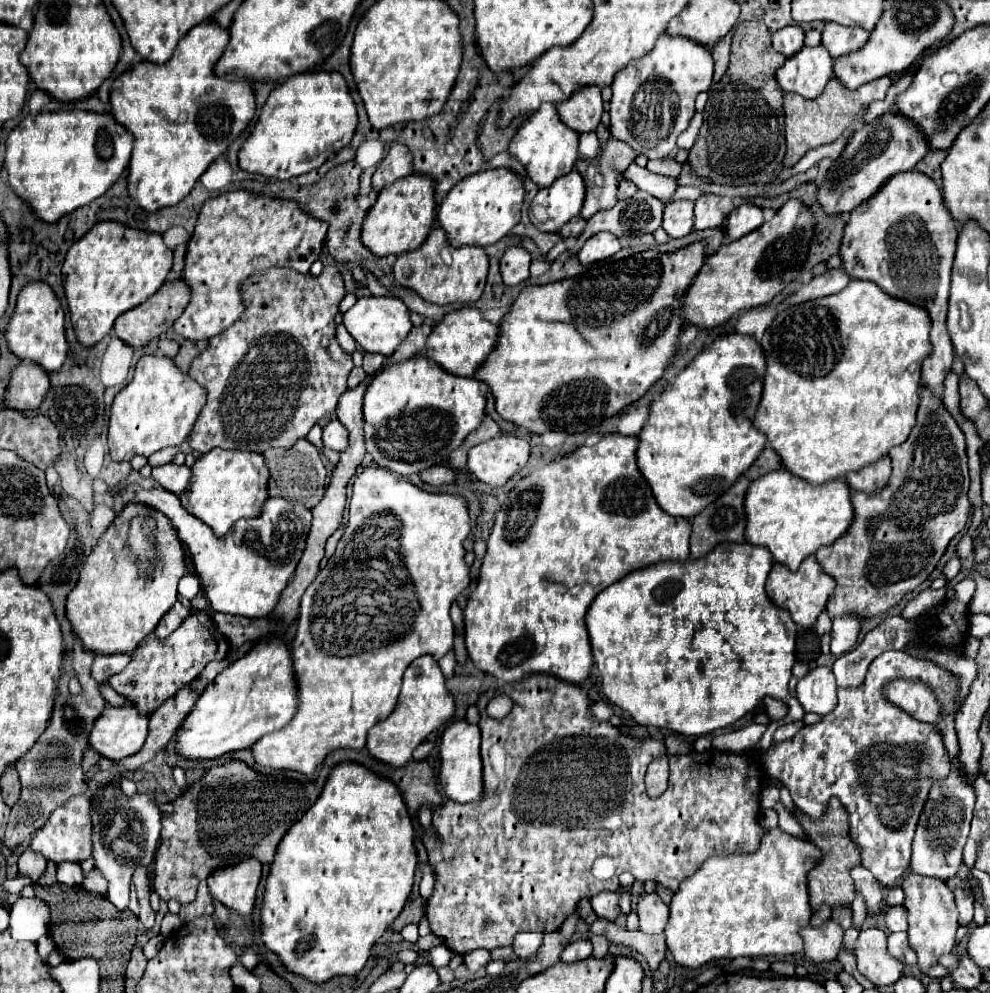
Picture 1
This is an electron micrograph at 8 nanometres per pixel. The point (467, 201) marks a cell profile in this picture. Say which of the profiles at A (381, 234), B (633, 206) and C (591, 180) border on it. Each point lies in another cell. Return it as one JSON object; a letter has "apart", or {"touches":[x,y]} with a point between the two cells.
{"A":{"touches":[435,213]},"B":"apart","C":"apart"}

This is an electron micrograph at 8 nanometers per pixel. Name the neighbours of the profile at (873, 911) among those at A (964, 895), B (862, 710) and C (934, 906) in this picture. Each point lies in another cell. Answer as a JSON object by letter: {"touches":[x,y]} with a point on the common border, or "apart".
{"A":"apart","B":{"touches":[873,875]},"C":"apart"}

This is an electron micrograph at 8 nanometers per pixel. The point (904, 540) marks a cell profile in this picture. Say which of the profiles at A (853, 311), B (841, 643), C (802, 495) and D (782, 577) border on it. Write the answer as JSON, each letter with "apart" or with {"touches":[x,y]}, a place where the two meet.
{"A":{"touches":[915,421]},"B":{"touches":[848,614]},"C":{"touches":[846,529]},"D":{"touches":[828,576]}}

